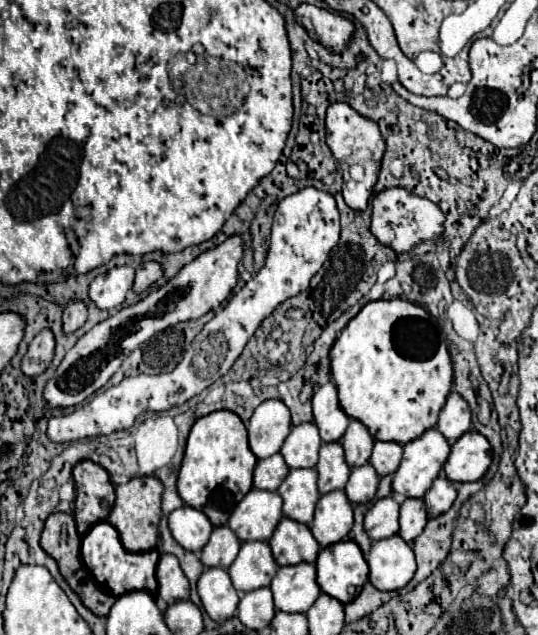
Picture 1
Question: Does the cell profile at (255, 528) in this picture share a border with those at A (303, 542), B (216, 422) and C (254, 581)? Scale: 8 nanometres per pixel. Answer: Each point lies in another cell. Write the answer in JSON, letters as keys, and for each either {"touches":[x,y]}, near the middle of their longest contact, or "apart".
{"A":{"touches":[275,528]},"B":{"touches":[237,504]},"C":{"touches":[255,540]}}

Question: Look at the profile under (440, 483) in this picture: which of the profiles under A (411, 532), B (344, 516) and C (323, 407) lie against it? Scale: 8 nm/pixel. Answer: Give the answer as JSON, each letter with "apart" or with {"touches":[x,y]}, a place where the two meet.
{"A":{"touches":[425,507]},"B":"apart","C":"apart"}

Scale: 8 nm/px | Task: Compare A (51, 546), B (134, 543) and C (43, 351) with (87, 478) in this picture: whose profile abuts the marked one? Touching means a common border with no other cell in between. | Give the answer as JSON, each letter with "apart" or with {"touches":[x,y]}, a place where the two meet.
{"A":{"touches":[75,526]},"B":{"touches":[113,504]},"C":"apart"}

